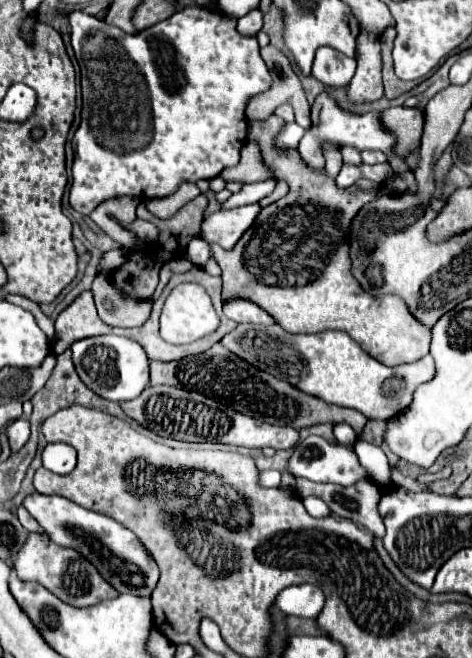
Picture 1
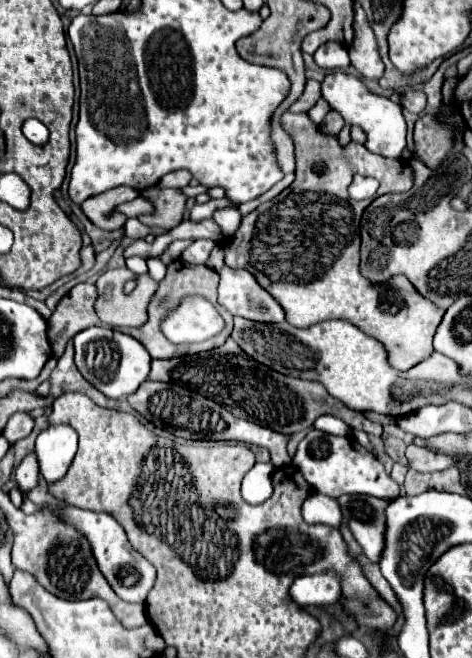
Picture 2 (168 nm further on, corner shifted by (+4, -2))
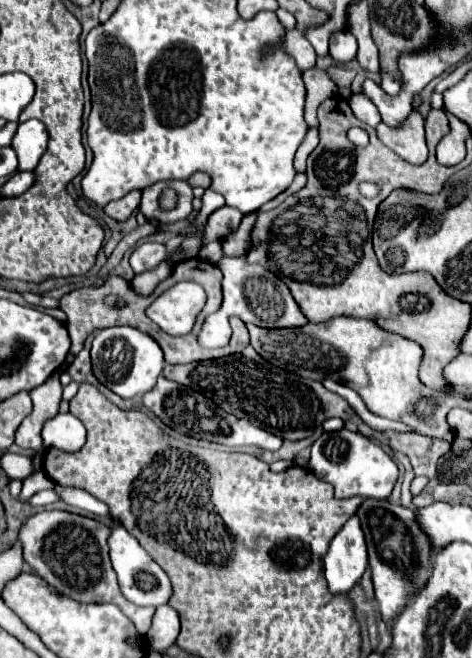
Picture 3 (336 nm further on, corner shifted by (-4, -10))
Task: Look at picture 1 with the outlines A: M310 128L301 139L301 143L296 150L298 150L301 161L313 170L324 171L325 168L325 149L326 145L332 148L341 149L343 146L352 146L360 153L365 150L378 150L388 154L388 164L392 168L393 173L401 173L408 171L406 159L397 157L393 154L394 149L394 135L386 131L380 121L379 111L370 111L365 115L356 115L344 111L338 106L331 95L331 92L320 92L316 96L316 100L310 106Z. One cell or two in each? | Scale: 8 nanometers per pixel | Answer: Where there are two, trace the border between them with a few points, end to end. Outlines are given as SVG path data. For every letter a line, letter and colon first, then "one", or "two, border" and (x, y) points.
A: one

